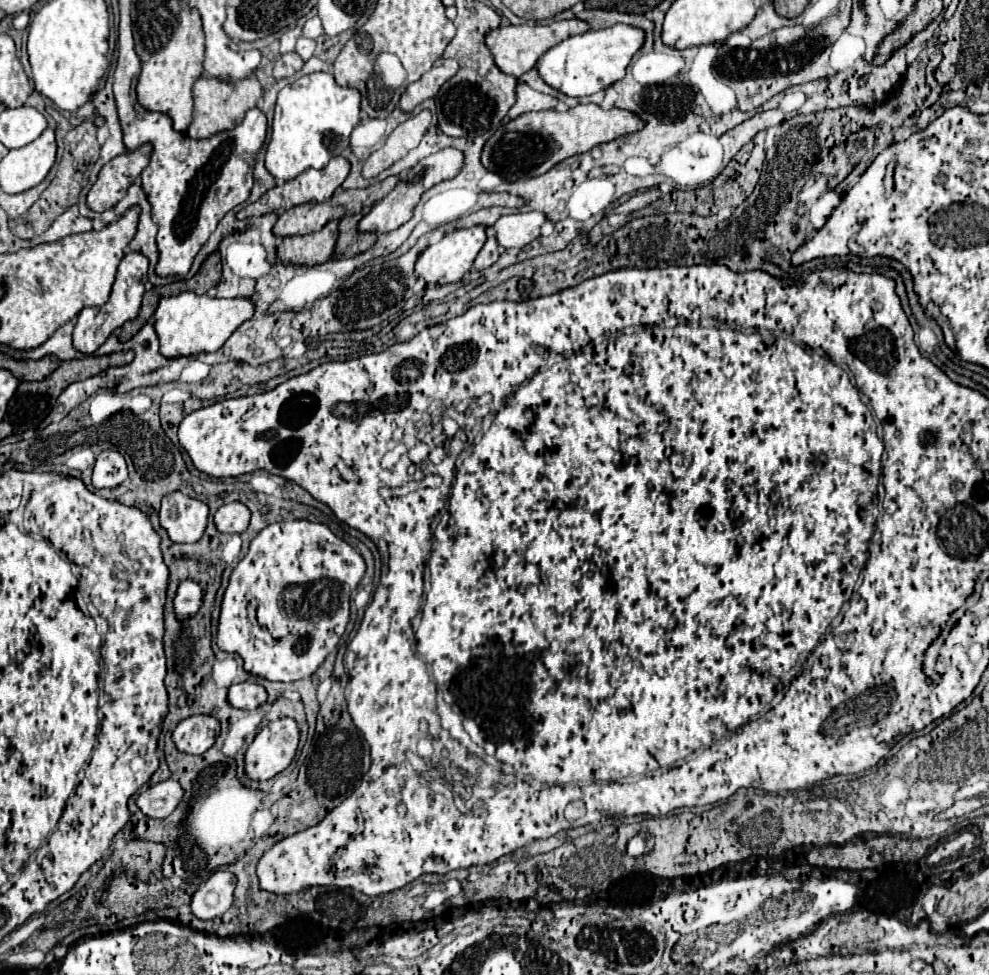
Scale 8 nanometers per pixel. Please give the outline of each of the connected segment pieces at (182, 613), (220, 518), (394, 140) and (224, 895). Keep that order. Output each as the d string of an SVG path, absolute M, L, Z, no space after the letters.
M194 580L180 582L180 586L176 590L176 598L174 598L176 618L180 622L194 618L202 606L202 598L204 598L204 588L198 582L194 582Z
M230 502L218 508L214 522L220 532L242 534L250 524L250 510L242 502Z
M422 110L416 116L412 116L406 122L402 122L386 138L384 146L378 148L378 150L374 150L368 156L368 160L364 162L364 168L362 168L362 176L366 180L376 178L380 172L384 172L394 162L398 162L400 158L404 158L412 148L416 148L420 144L422 136L426 134L428 126L430 126L430 118L432 118L432 114L428 110Z
M228 870L214 872L192 896L192 912L202 920L212 920L222 916L234 900L236 876Z

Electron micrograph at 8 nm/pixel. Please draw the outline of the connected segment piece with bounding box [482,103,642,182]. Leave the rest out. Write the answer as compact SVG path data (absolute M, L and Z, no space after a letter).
M580 103L574 108L568 108L566 112L556 112L556 110L528 112L500 126L490 136L490 140L484 144L482 150L482 166L488 172L500 174L506 182L534 178L548 172L564 158L588 152L590 148L604 144L606 140L614 140L618 136L638 132L640 128L642 128L642 120L632 112L620 108L602 110L594 103Z

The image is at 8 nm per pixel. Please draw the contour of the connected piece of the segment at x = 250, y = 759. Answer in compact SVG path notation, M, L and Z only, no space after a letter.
M280 718L266 724L246 750L246 774L254 780L268 780L290 766L296 756L300 728L294 718Z

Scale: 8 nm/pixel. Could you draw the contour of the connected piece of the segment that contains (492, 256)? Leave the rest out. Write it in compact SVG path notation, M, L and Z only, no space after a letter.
M492 228L488 230L488 240L486 240L486 244L484 244L484 248L482 248L482 252L476 256L476 260L474 260L474 268L476 270L486 270L486 268L490 268L496 260L498 260L498 256L500 256L500 252L498 252L498 242L496 242L496 236L494 236L494 232L492 232Z

